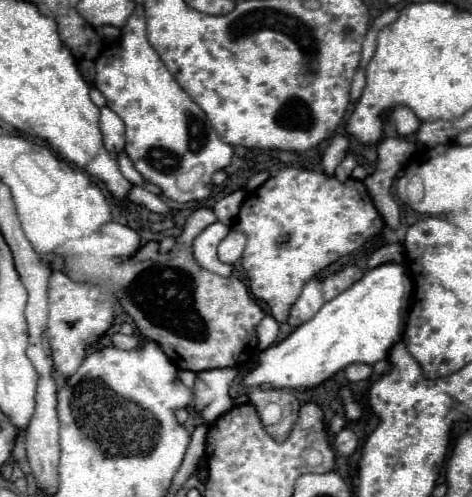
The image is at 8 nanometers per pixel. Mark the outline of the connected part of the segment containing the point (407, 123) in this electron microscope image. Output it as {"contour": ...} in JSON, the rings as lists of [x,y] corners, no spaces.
{"contour":[[[395,106],[395,108],[391,108],[389,110],[389,122],[395,124],[395,128],[397,128],[397,132],[401,136],[413,136],[417,132],[419,124],[421,124],[417,120],[417,116],[413,114],[413,110],[407,108],[407,106]]]}

